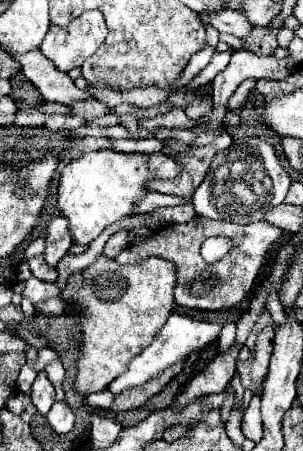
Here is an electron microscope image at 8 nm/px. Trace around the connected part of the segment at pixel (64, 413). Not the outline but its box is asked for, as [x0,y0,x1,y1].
[47,402,75,434]

